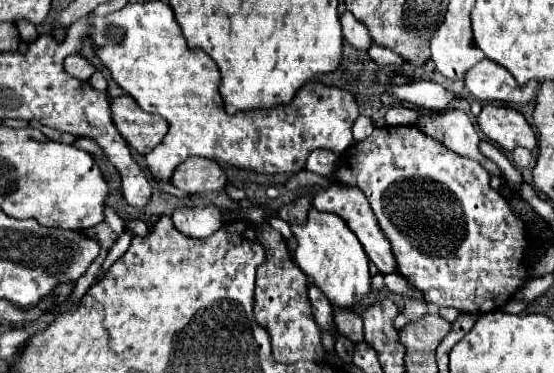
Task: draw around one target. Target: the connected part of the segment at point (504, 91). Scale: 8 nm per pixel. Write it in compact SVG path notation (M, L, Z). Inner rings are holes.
M482 60L464 76L466 88L478 98L488 102L510 102L520 104L534 98L534 86L518 86L516 80L506 72L506 68L494 64L492 60Z

